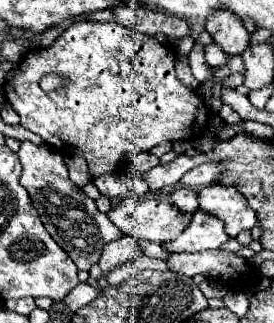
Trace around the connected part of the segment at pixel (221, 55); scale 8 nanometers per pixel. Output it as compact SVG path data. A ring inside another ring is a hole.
M210 43L210 45L204 47L204 57L206 57L206 63L212 65L214 69L220 67L220 65L224 65L228 61L228 55L218 45L214 45L214 43Z

